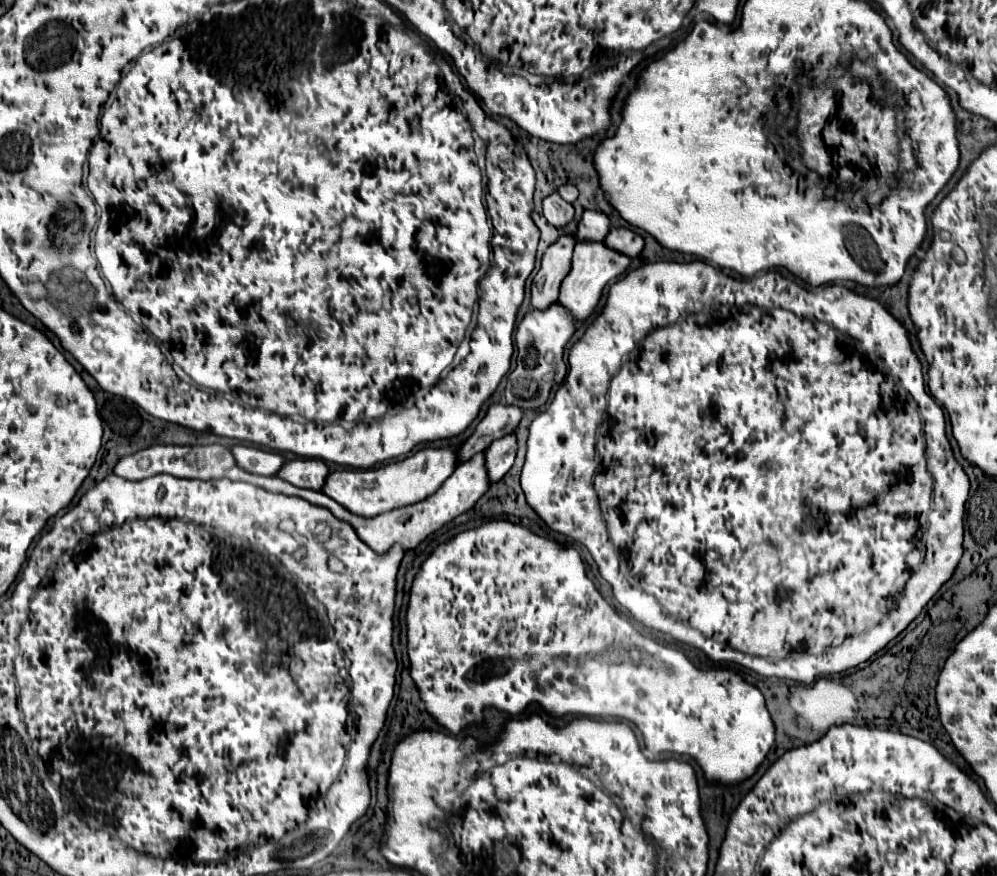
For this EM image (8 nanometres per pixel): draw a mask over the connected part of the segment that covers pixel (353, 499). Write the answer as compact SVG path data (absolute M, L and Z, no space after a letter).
M456 447L446 449L422 449L404 461L388 463L378 469L366 471L332 471L322 491L336 499L344 509L360 517L376 517L396 507L406 507L430 497L456 469Z

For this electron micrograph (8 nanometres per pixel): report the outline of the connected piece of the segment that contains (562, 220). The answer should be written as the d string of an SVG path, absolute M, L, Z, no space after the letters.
M552 193L544 199L544 217L550 225L562 229L566 223L572 221L574 217L574 207L570 203L566 203L558 193Z

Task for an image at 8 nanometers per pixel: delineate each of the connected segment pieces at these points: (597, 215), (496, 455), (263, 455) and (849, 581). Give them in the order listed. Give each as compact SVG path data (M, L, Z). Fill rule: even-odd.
M586 211L582 221L578 223L578 231L574 235L576 241L602 241L608 235L610 221L600 211Z
M506 435L502 439L492 441L484 451L488 481L490 483L500 481L514 465L514 457L516 457L516 437L514 435Z
M236 445L230 449L236 463L244 467L244 471L252 471L254 475L276 475L276 471L284 465L284 457L262 451L256 447L246 447L246 445Z
M706 261L648 263L648 265L642 265L642 267L634 269L634 271L630 271L628 275L624 275L620 281L616 281L610 287L608 299L606 299L606 305L604 305L602 313L586 329L584 337L578 343L574 343L574 347L570 349L568 373L564 377L564 383L558 387L558 391L554 395L554 401L550 403L546 413L538 415L532 421L526 445L528 445L526 463L522 467L522 477L520 477L522 491L526 495L526 503L542 517L542 521L552 531L572 537L574 541L582 543L590 551L590 555L594 557L594 561L598 565L598 571L600 571L602 579L610 583L614 599L622 607L626 607L636 621L640 621L642 625L646 625L650 629L666 633L666 635L674 637L676 641L682 641L683 644L704 652L714 663L735 663L763 677L776 677L802 685L810 685L816 677L836 675L836 673L854 669L860 663L868 661L874 653L884 649L894 637L898 637L920 615L922 607L952 577L952 573L954 573L954 569L956 569L956 565L958 565L958 561L962 557L964 503L968 499L970 481L968 481L968 475L964 473L962 465L956 461L956 457L952 453L952 447L950 447L950 441L946 437L944 411L934 401L934 397L926 393L926 385L924 385L924 377L922 377L922 363L920 363L918 355L914 353L912 343L910 343L902 323L898 319L894 319L878 301L862 297L862 295L856 295L854 291L850 291L846 287L840 287L840 285L824 285L824 287L818 287L818 289L804 289L804 287L796 285L794 281L784 279L778 271L766 271L762 275L758 275L758 277L752 277L752 279L734 279L734 277L722 273L718 267L708 265ZM614 367L620 367L620 371L614 373L612 371Z

